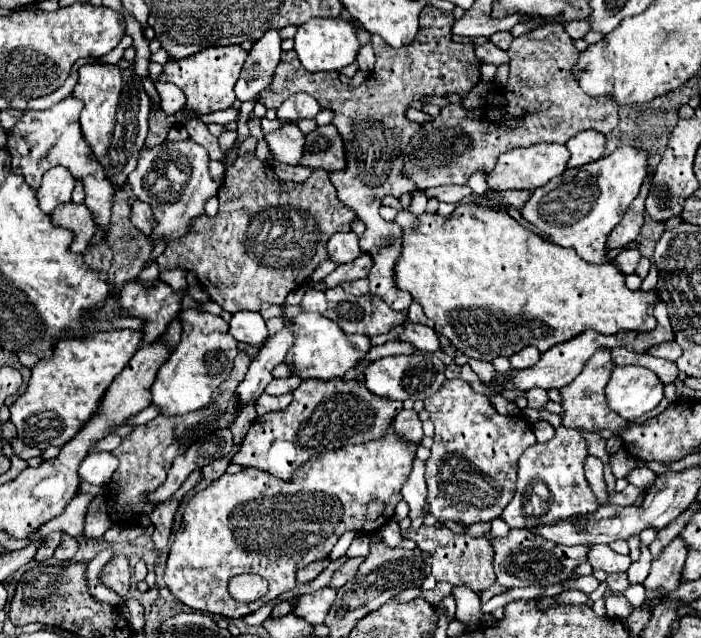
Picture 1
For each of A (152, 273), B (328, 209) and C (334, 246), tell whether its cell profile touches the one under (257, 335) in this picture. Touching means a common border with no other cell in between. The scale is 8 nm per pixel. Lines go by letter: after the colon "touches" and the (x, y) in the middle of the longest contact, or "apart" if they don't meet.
A: apart
B: touches (245, 310)
C: apart

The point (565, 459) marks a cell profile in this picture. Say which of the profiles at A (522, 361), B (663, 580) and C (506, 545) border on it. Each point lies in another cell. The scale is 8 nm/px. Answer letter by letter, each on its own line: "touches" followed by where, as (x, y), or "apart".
A: apart
B: apart
C: touches (522, 527)

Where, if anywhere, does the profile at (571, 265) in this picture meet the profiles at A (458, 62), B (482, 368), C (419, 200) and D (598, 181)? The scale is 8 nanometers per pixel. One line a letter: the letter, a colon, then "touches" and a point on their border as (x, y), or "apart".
A: touches (397, 260)
B: touches (481, 359)
C: touches (415, 214)
D: touches (576, 252)

